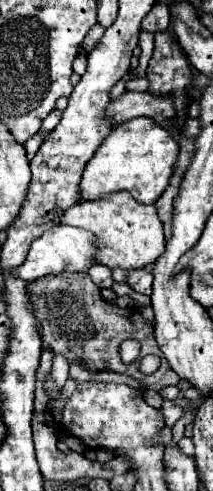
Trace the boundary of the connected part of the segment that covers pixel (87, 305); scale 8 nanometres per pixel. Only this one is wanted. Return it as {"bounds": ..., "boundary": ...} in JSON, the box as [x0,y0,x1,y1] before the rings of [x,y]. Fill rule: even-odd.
{"bounds":[27,273,179,391],"boundary":[[[63,273],[57,277],[41,277],[29,283],[27,291],[35,303],[35,317],[39,321],[43,347],[51,347],[55,353],[63,353],[69,361],[77,359],[91,369],[95,367],[99,371],[117,371],[131,375],[135,379],[141,379],[147,385],[147,389],[153,391],[161,391],[163,387],[179,383],[177,373],[173,373],[173,369],[169,369],[169,365],[165,363],[165,357],[153,337],[153,329],[149,327],[147,331],[147,319],[143,319],[139,311],[121,315],[115,305],[101,297],[101,289],[91,281],[87,273]],[[129,337],[141,341],[141,355],[135,363],[123,365],[119,361],[119,345],[123,339]],[[149,341],[151,353],[161,357],[161,367],[151,375],[145,375],[139,371],[139,361],[145,355],[149,355]]]}

